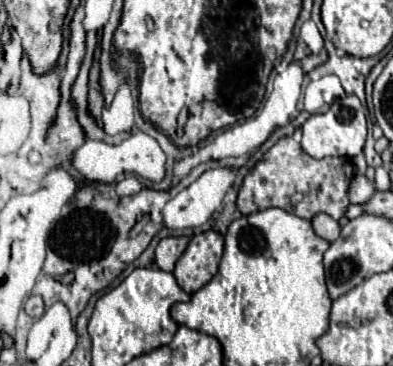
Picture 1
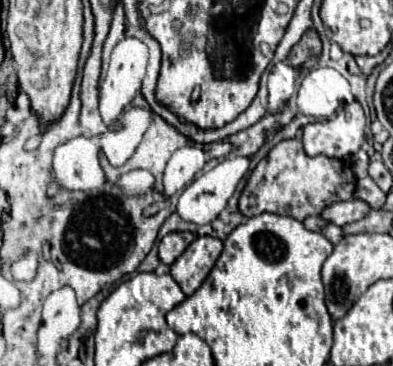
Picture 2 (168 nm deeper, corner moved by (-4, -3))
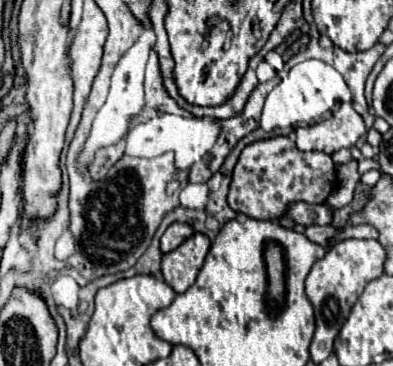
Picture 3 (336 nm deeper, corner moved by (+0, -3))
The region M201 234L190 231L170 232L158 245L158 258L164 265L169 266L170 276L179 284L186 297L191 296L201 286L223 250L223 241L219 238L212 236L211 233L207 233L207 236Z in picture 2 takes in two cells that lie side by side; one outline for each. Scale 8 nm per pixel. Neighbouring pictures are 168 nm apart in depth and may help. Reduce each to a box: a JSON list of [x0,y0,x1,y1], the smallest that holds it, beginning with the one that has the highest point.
[[158,232,197,266],[169,233,223,297]]

